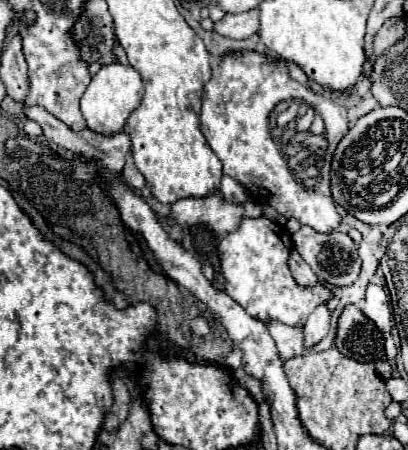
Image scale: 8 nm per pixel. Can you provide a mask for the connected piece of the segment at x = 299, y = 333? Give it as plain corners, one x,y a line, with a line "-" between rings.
279,321
267,323
267,329
269,329
269,333
275,341
277,353
283,361
287,361
291,357
297,357
297,355
303,355
303,351
305,351
305,347
303,347
303,329
289,327
289,325
283,325

